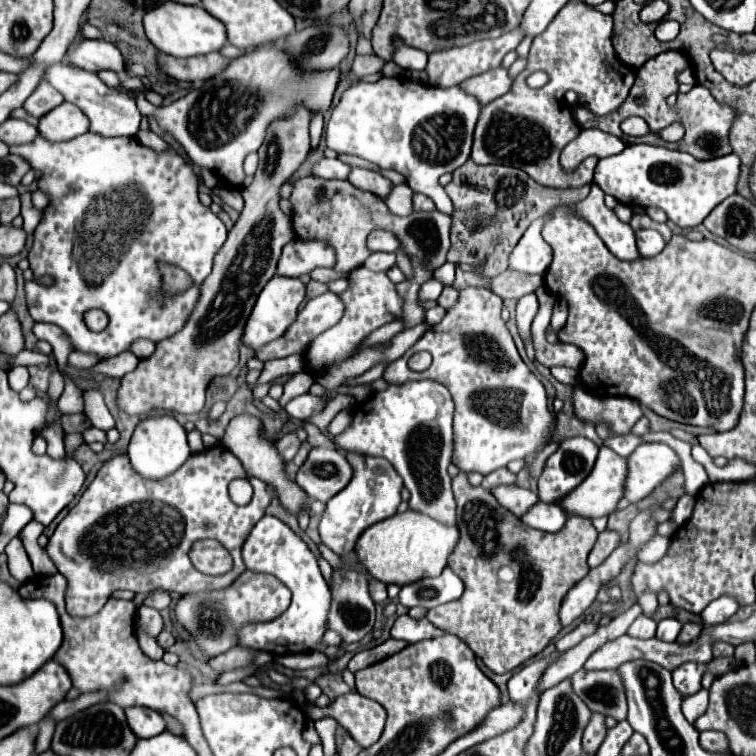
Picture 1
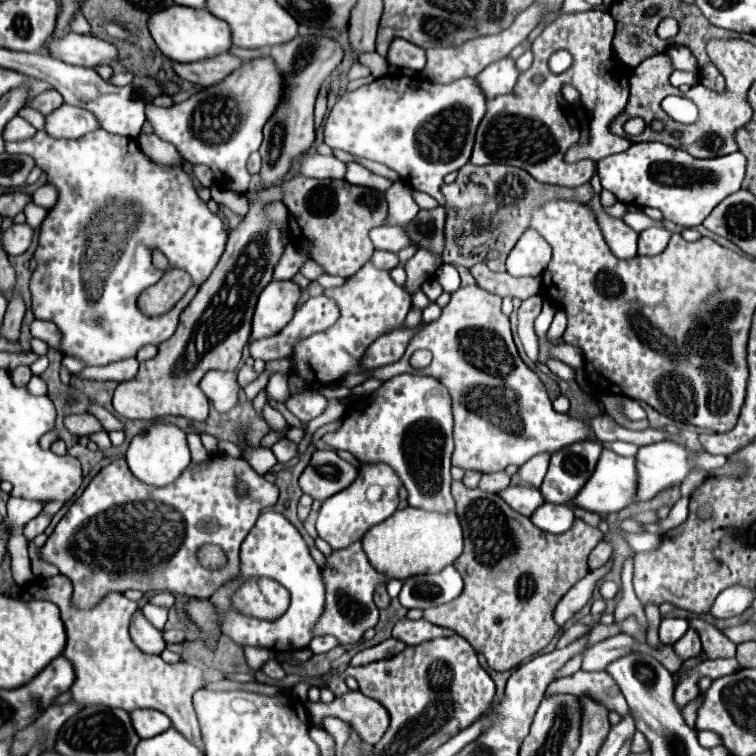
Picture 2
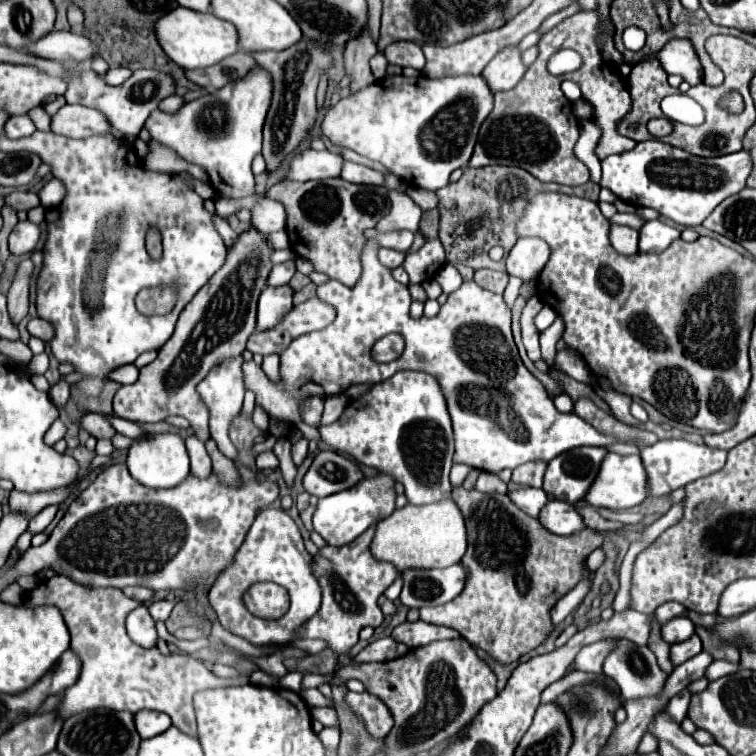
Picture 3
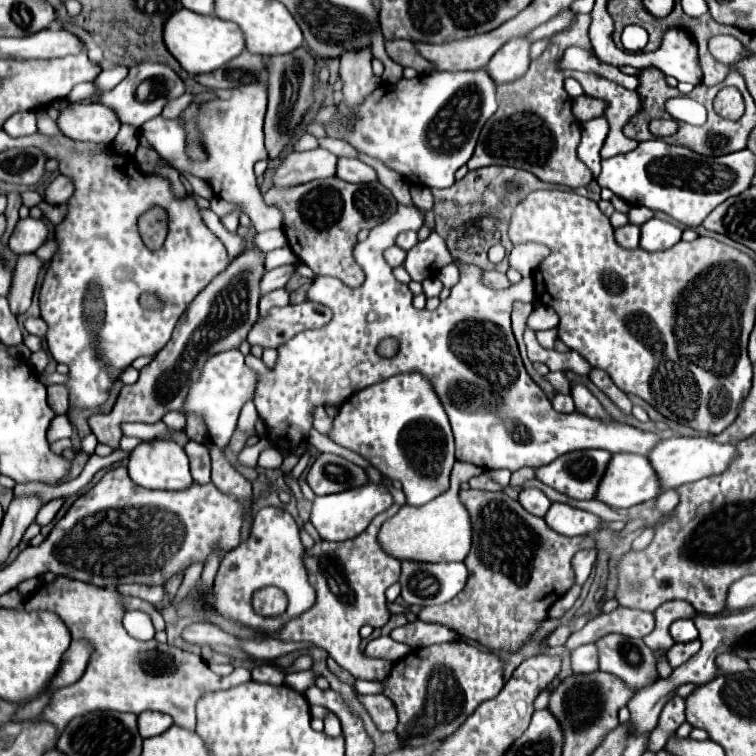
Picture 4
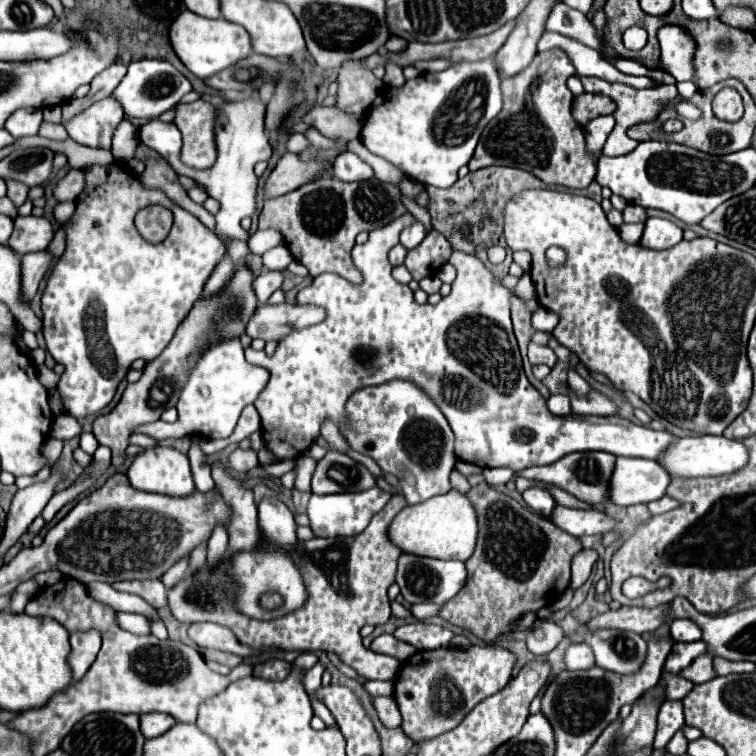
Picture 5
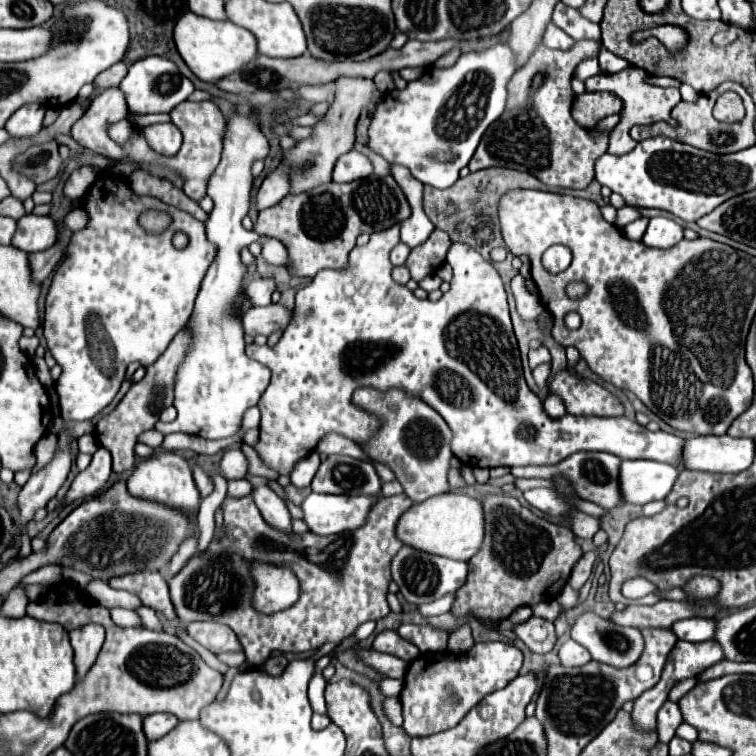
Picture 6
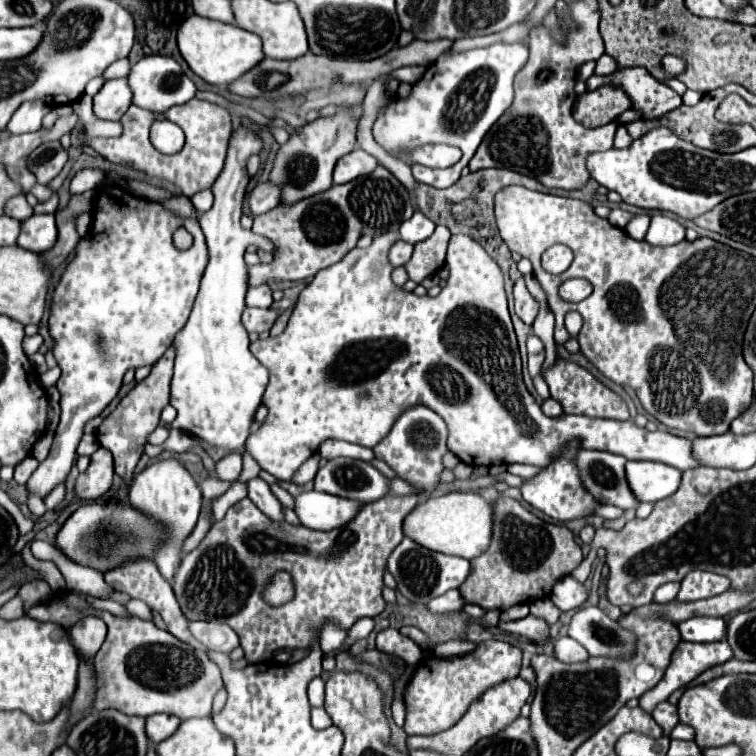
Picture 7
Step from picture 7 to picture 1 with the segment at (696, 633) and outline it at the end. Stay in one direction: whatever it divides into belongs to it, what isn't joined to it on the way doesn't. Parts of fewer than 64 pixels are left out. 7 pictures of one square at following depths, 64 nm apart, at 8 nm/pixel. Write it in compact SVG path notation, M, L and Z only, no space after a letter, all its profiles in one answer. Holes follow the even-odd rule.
M666 618L666 620L660 620L658 622L658 628L656 628L656 638L664 640L664 642L674 642L678 632L680 632L682 624L676 620L676 618Z

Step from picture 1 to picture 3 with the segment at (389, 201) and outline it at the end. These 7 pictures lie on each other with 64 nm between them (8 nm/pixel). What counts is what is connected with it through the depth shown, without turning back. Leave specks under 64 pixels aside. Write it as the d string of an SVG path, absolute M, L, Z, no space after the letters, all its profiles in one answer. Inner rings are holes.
M390 190L388 196L392 202L390 214L384 216L376 228L382 232L400 230L400 228L418 228L422 210L410 200L410 196L406 192L400 192L400 190Z

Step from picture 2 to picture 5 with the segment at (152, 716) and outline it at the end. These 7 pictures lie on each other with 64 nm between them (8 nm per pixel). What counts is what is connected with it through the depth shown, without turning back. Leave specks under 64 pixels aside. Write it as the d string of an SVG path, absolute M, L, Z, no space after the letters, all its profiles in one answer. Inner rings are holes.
M142 714L140 716L140 728L146 738L162 736L166 730L170 730L176 724L176 720L168 714Z

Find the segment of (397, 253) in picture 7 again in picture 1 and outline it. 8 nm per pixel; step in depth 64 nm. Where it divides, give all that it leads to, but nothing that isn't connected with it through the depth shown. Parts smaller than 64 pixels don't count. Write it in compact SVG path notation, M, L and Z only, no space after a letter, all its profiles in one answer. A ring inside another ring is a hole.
M372 252L364 262L368 270L376 270L376 272L386 272L394 264L396 264L396 254L386 254L386 252Z

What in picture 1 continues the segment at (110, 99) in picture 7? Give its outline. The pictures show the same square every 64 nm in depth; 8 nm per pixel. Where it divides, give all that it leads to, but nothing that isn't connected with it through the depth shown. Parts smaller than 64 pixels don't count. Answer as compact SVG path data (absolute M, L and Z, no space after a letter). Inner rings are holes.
M62 102L50 114L44 114L38 120L38 132L50 142L72 140L88 132L88 118L80 108L70 102Z

